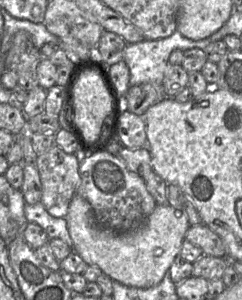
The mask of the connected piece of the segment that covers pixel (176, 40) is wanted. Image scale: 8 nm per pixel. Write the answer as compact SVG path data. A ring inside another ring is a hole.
M177 30L169 37L158 40L142 40L128 44L124 51L124 62L130 71L130 87L144 83L163 84L167 62L171 53L180 49L204 50L211 44L212 35L202 40L191 40Z

